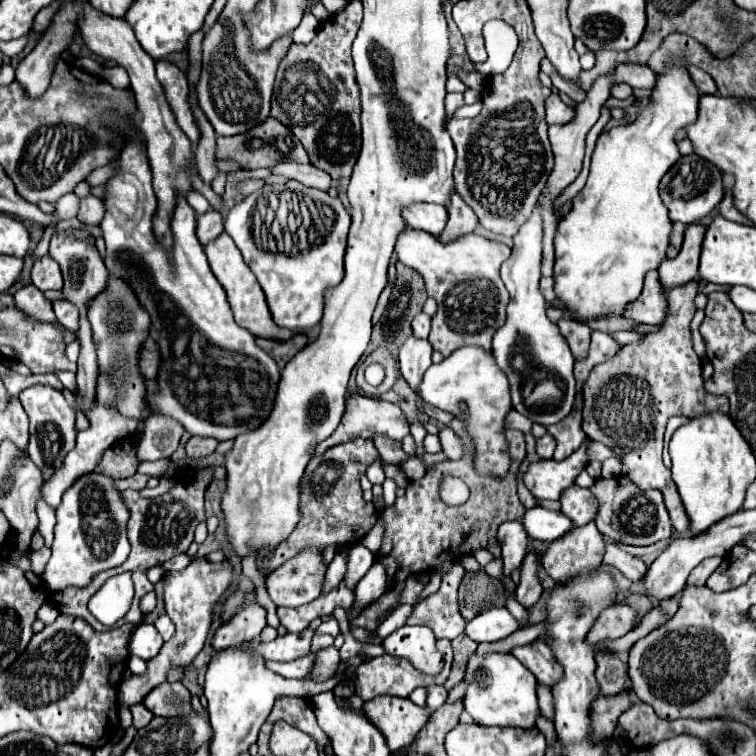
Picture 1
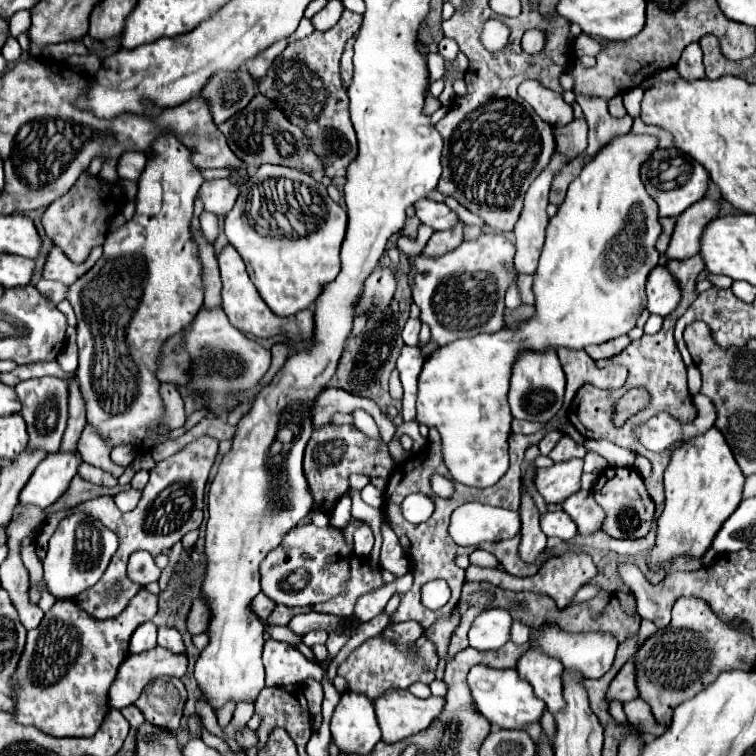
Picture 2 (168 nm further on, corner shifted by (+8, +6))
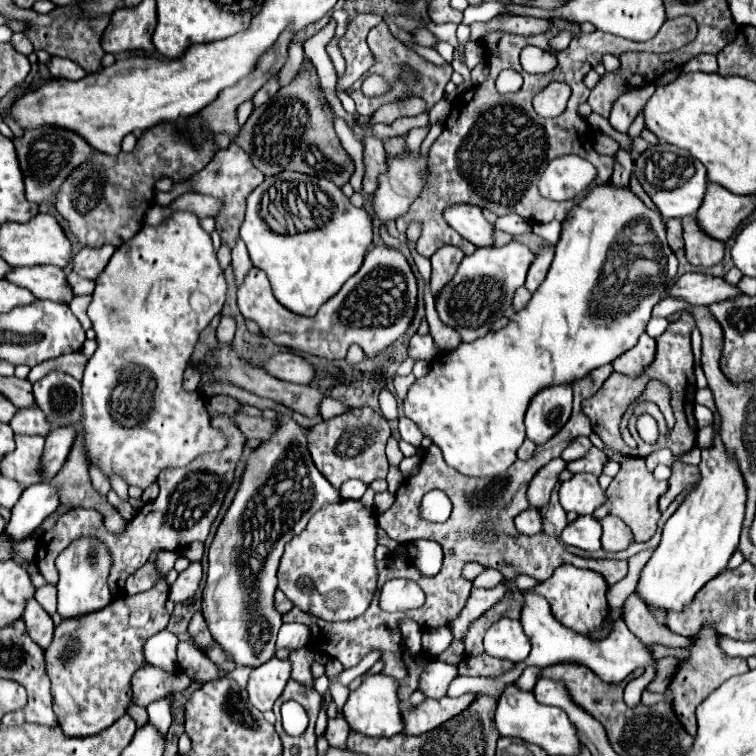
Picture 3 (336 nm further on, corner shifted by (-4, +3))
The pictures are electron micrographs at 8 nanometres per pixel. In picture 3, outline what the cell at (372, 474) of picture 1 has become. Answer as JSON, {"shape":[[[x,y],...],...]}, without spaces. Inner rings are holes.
{"shape":[[[346,481],[342,487],[340,487],[340,497],[342,499],[360,499],[364,495],[364,491],[368,489],[366,483],[360,483],[360,481]]]}

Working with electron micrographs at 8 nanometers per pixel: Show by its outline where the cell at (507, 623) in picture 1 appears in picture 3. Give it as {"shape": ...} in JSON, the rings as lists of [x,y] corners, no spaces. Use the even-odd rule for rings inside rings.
{"shape":[[[504,617],[488,629],[488,633],[484,637],[484,649],[492,657],[518,663],[528,657],[530,641],[522,631],[520,621]]]}

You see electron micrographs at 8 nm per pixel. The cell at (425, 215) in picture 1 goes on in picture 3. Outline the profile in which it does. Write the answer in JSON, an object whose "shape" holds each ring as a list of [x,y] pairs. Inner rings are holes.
{"shape":[[[454,205],[454,207],[448,207],[444,211],[444,219],[452,229],[456,229],[464,239],[474,243],[476,247],[494,247],[494,225],[484,219],[480,207],[476,207],[476,205]]]}

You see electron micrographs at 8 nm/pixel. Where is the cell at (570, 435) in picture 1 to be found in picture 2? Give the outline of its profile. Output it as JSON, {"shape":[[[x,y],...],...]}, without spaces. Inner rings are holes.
{"shape":[[[562,436],[560,438],[560,442],[556,444],[556,448],[552,448],[552,452],[548,454],[554,462],[562,462],[562,460],[568,460],[568,458],[572,458],[572,456],[576,456],[576,458],[584,458],[584,454],[586,454],[586,450],[584,450],[584,446],[580,446],[580,444],[576,444],[570,436]]]}

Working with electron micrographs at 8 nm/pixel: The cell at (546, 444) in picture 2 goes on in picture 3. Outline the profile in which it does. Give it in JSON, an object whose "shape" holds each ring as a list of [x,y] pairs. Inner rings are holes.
{"shape":[[[578,437],[578,439],[574,439],[574,441],[564,449],[562,459],[564,459],[564,461],[576,461],[576,459],[584,457],[590,447],[592,447],[592,441],[590,441],[588,437]]]}

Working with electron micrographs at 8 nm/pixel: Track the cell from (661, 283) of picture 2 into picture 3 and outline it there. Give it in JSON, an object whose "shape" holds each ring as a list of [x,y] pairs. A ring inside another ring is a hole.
{"shape":[[[686,273],[670,289],[670,295],[680,297],[690,305],[708,305],[736,299],[742,295],[742,291],[736,285],[724,281],[722,277],[712,277],[704,273]]]}

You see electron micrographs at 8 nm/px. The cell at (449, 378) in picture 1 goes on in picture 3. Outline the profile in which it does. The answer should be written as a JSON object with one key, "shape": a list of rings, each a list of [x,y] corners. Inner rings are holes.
{"shape":[[[610,183],[594,185],[584,201],[580,201],[562,223],[552,267],[544,283],[532,295],[530,303],[510,317],[506,329],[488,333],[472,343],[462,343],[450,353],[438,355],[434,359],[434,367],[430,367],[430,373],[416,379],[408,389],[404,399],[404,415],[442,449],[442,457],[452,469],[468,477],[494,477],[504,473],[516,461],[516,451],[526,439],[524,411],[528,409],[528,403],[536,391],[554,387],[556,383],[572,385],[590,371],[612,363],[638,343],[638,337],[646,331],[654,305],[666,297],[666,283],[650,291],[648,285],[638,285],[638,291],[634,287],[634,293],[602,293],[602,271],[608,249],[618,231],[622,231],[634,219],[646,219],[650,223],[666,255],[666,283],[672,285],[678,272],[678,259],[667,243],[666,227],[661,215],[650,211],[630,189],[620,189]]]}

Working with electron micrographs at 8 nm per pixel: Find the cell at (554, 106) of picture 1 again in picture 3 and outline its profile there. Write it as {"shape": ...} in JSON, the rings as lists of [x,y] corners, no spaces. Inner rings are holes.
{"shape":[[[550,83],[534,97],[534,109],[542,117],[558,117],[568,103],[570,87],[566,83]]]}

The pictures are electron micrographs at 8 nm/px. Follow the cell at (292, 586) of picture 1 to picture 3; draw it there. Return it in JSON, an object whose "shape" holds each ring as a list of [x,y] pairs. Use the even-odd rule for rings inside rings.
{"shape":[[[340,501],[340,503],[326,503],[306,525],[306,529],[296,535],[284,549],[284,555],[280,559],[278,567],[278,589],[284,591],[284,595],[300,607],[304,613],[316,615],[324,621],[352,621],[360,617],[374,593],[376,593],[376,561],[374,561],[374,549],[378,545],[378,521],[376,511],[362,505],[362,501]]]}

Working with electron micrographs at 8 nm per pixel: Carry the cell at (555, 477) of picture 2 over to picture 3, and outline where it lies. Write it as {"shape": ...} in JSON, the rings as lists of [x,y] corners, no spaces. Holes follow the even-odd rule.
{"shape":[[[588,473],[574,475],[570,481],[564,481],[560,487],[560,503],[566,511],[578,515],[590,515],[600,505],[604,505],[606,491],[598,485],[598,479]]]}

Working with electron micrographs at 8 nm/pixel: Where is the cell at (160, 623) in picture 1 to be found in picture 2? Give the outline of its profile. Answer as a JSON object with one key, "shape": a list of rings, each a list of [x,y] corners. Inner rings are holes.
{"shape":[[[158,626],[158,644],[172,650],[172,652],[184,652],[186,650],[180,632],[172,626]]]}

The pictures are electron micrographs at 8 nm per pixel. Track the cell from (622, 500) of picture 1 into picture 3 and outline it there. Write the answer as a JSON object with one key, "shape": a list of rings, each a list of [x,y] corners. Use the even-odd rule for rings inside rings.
{"shape":[[[630,457],[630,459],[622,461],[622,469],[618,471],[614,481],[606,489],[608,503],[602,505],[600,509],[596,509],[594,517],[604,519],[608,515],[616,515],[632,529],[636,541],[650,541],[652,535],[656,533],[656,527],[658,527],[658,521],[660,521],[658,499],[666,489],[668,489],[668,483],[654,479],[654,475],[646,469],[644,457]]]}

